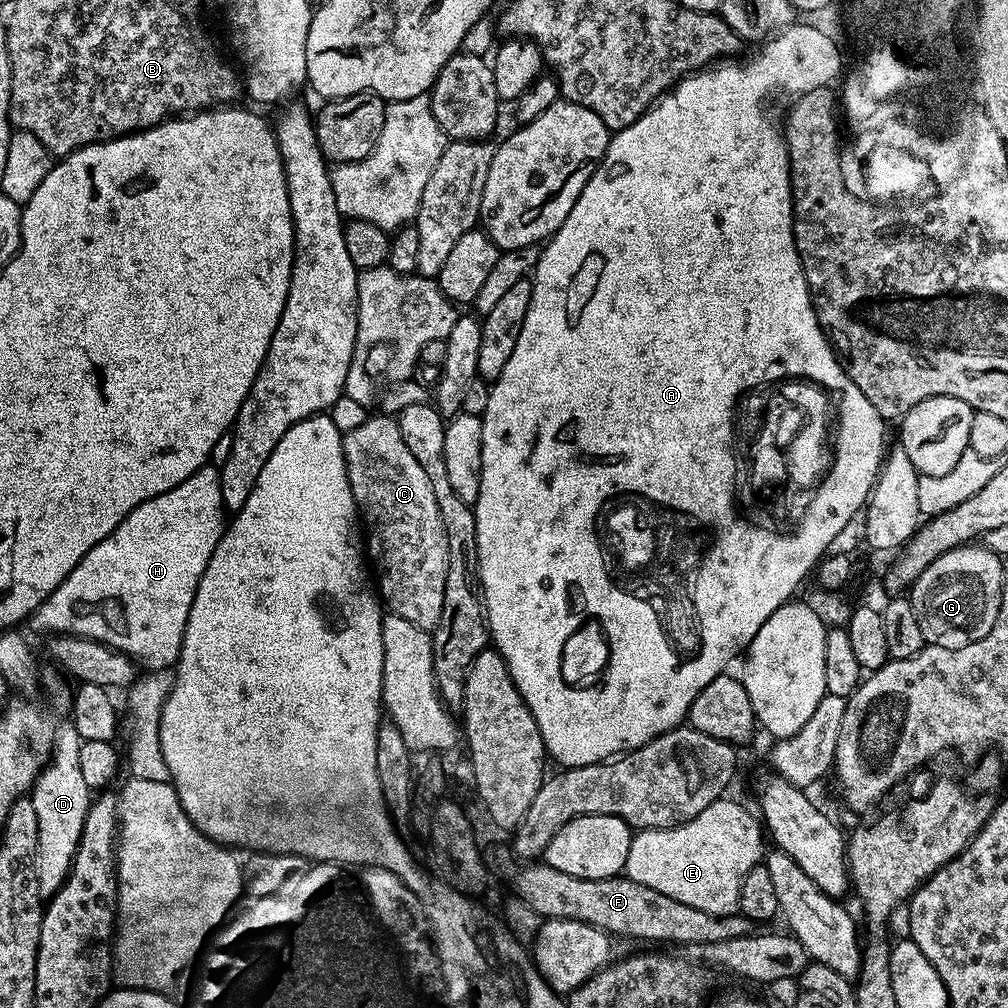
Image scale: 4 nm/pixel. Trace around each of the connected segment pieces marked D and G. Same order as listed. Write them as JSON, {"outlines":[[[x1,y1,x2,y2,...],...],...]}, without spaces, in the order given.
{"outlines":[[[71,722,59,725,56,737,52,739,52,754,48,757,48,763,30,789,34,814,38,818,38,846,32,869,38,890,44,898,51,898,68,877,78,842,82,838,82,826,94,799,93,789,88,788,82,778,79,762,81,743,78,730]],[[976,542,934,558,910,589,914,614,918,618,918,627,922,629,925,645,986,638,998,618,1004,571,1005,561]]]}

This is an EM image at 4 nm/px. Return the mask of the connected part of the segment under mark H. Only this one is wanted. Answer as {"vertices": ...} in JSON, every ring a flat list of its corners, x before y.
{"vertices":[[212,466,202,467,194,474,190,474,190,478,186,478,186,482,178,482,178,486,174,486,174,490,166,490,166,494,158,494,154,498,139,504,106,539,95,544,86,554,86,558,82,558,82,562,78,562,78,566,74,566,74,570,70,570,67,578,47,596,44,604,38,606,38,610,32,613,30,624,33,624,40,632,48,632,47,634,85,636,91,640,108,644,111,648,117,648,118,651,132,657,141,665,148,664,144,666,152,670,157,668,171,669,182,650,182,638,186,634,186,618,190,616,190,606,194,602,198,582,202,582,202,570,206,570,206,562,210,562,210,554,214,554,214,546,218,546,220,537,224,535,225,527,226,509,222,502,219,471,215,467,212,468]]}

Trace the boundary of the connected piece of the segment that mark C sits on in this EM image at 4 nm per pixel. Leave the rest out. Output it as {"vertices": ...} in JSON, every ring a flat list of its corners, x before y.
{"vertices":[[375,415,343,433,346,474,359,519,366,529,366,556,374,569,378,595,387,611,393,616,406,618,406,622,414,622,414,626,423,632,431,633,438,626,438,618,442,618,448,569,448,543,442,514,438,514,438,498,434,498,426,470,422,470,410,446,406,446,399,423,391,415]]}

